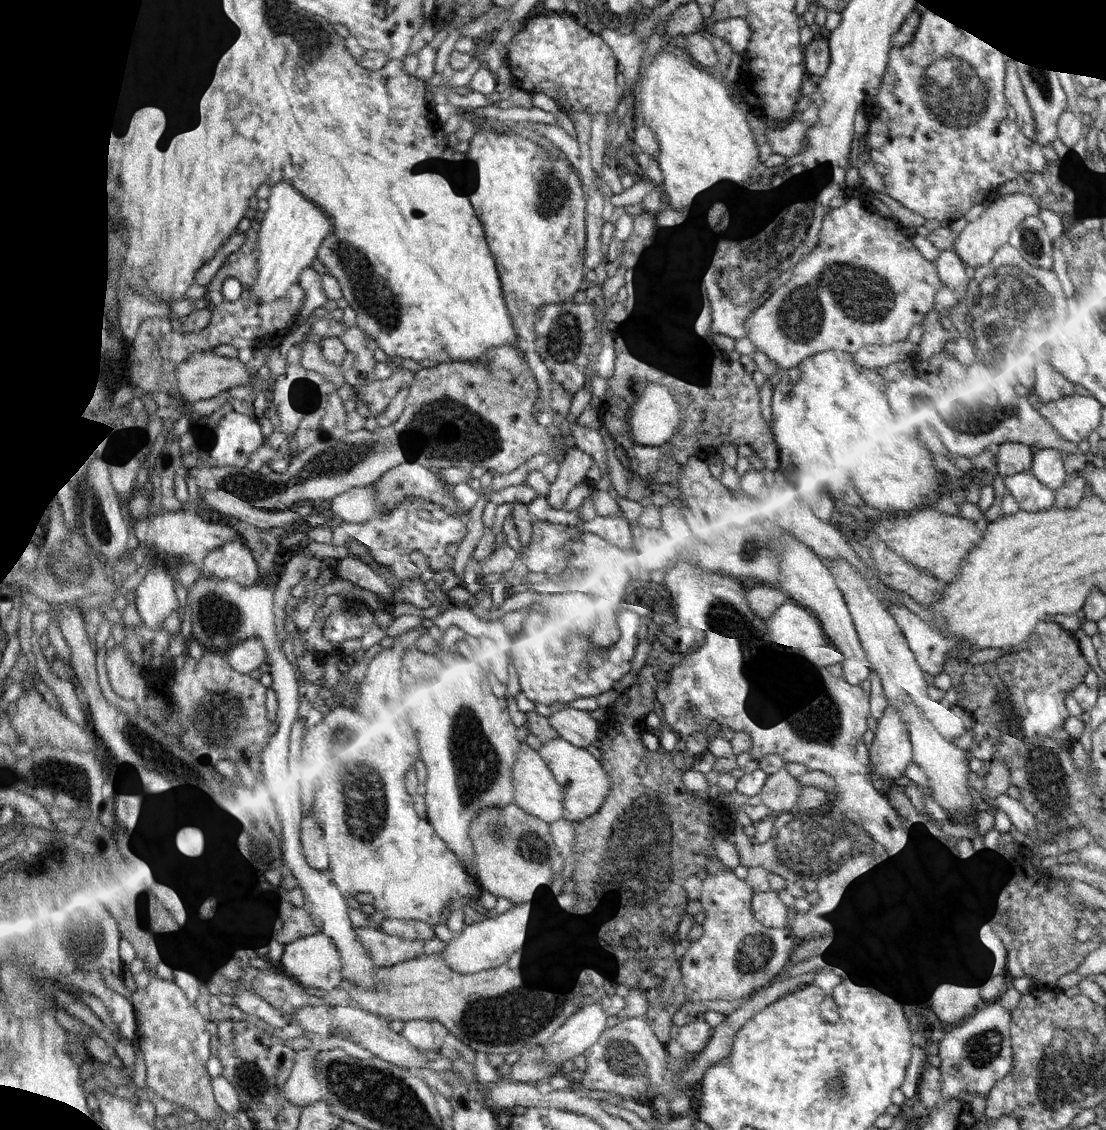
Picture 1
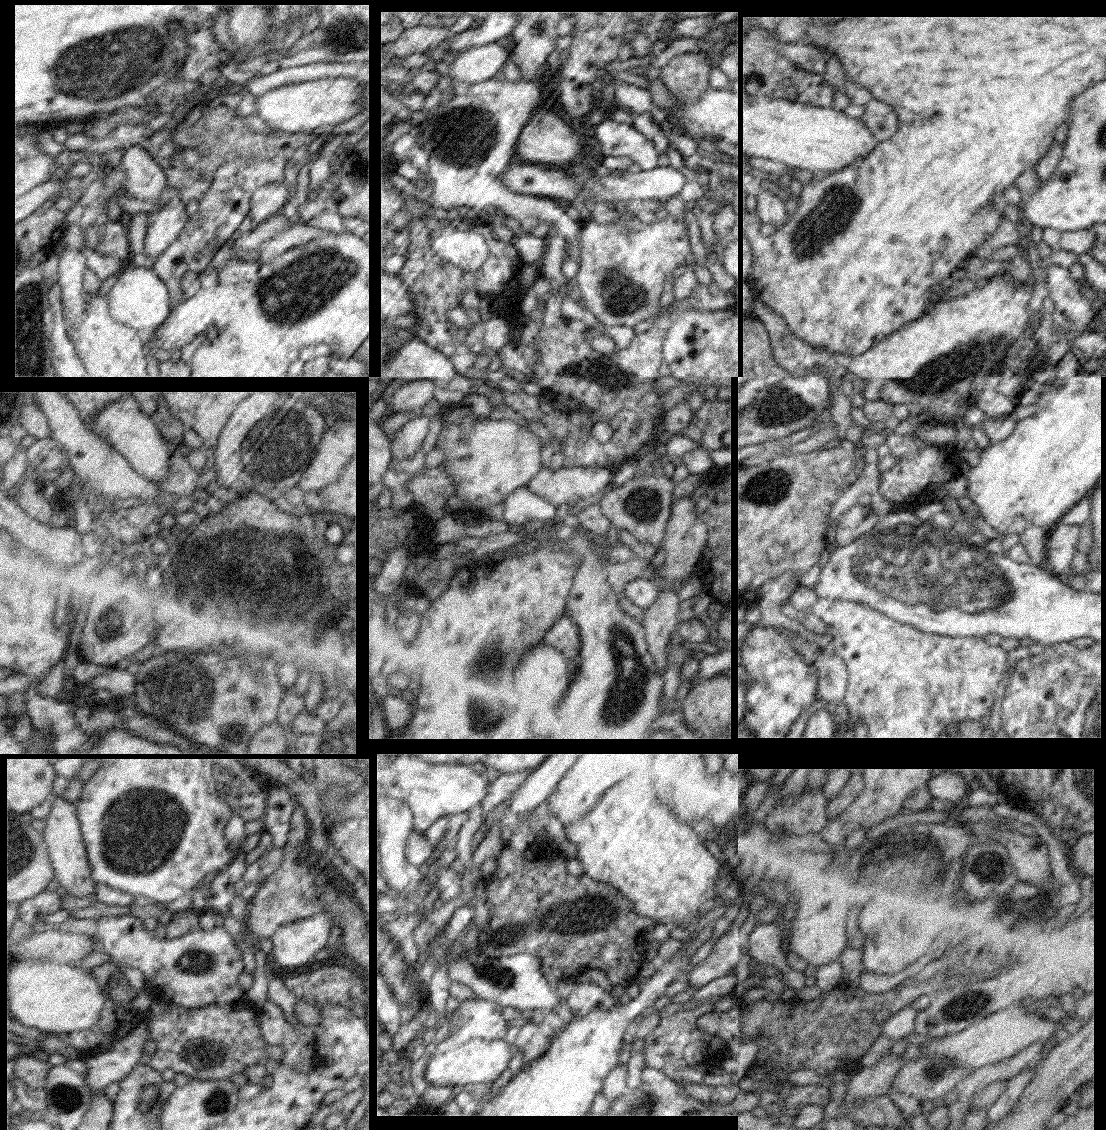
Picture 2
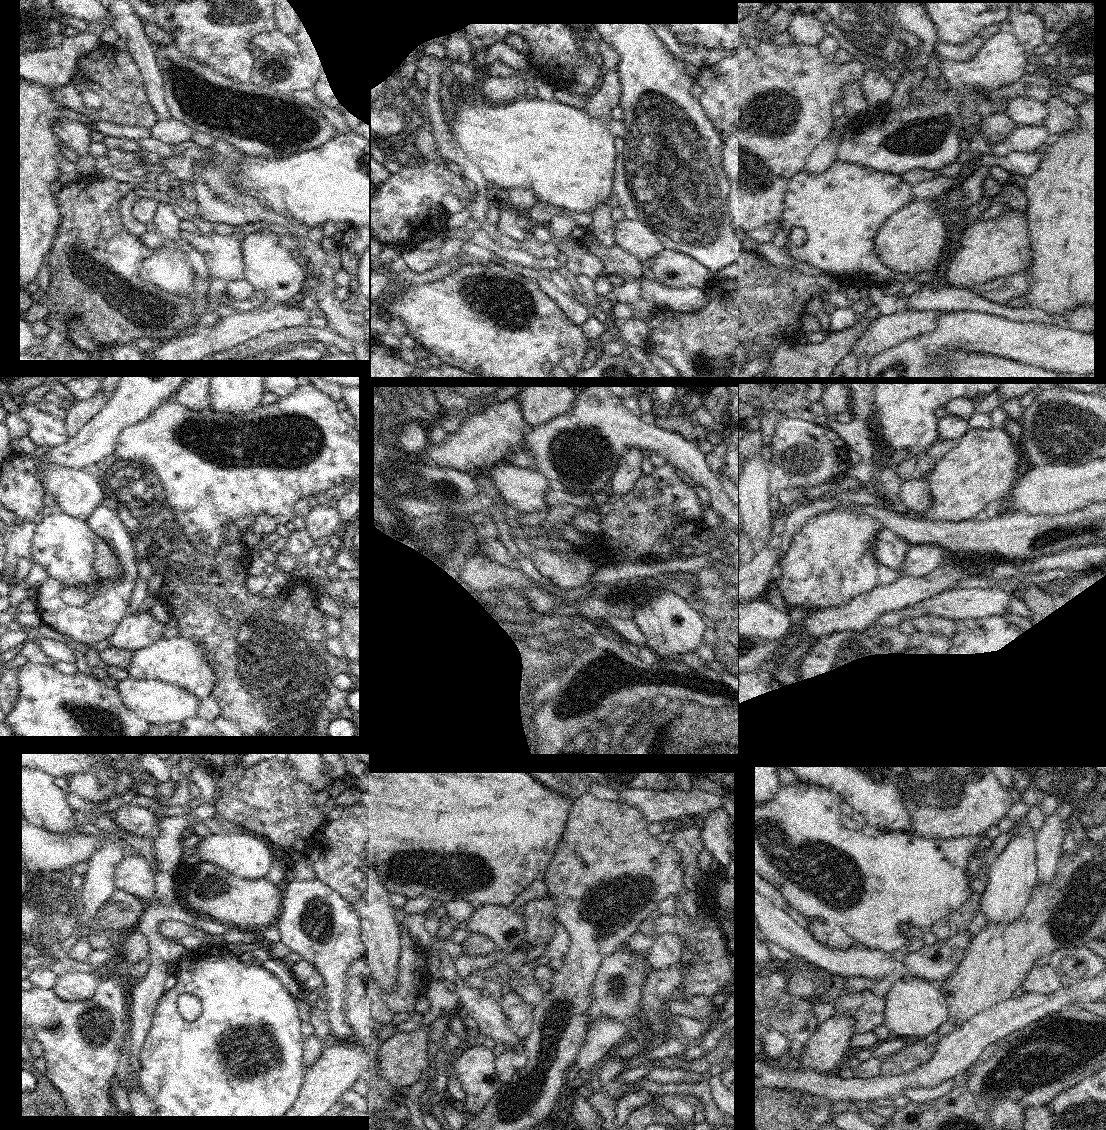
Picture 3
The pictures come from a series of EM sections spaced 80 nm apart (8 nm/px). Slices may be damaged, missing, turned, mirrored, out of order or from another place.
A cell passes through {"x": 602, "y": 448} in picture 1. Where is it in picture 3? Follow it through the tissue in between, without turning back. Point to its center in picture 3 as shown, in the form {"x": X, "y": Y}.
{"x": 656, "y": 806}

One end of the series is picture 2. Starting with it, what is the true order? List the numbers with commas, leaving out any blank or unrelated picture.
2, 3, 1

